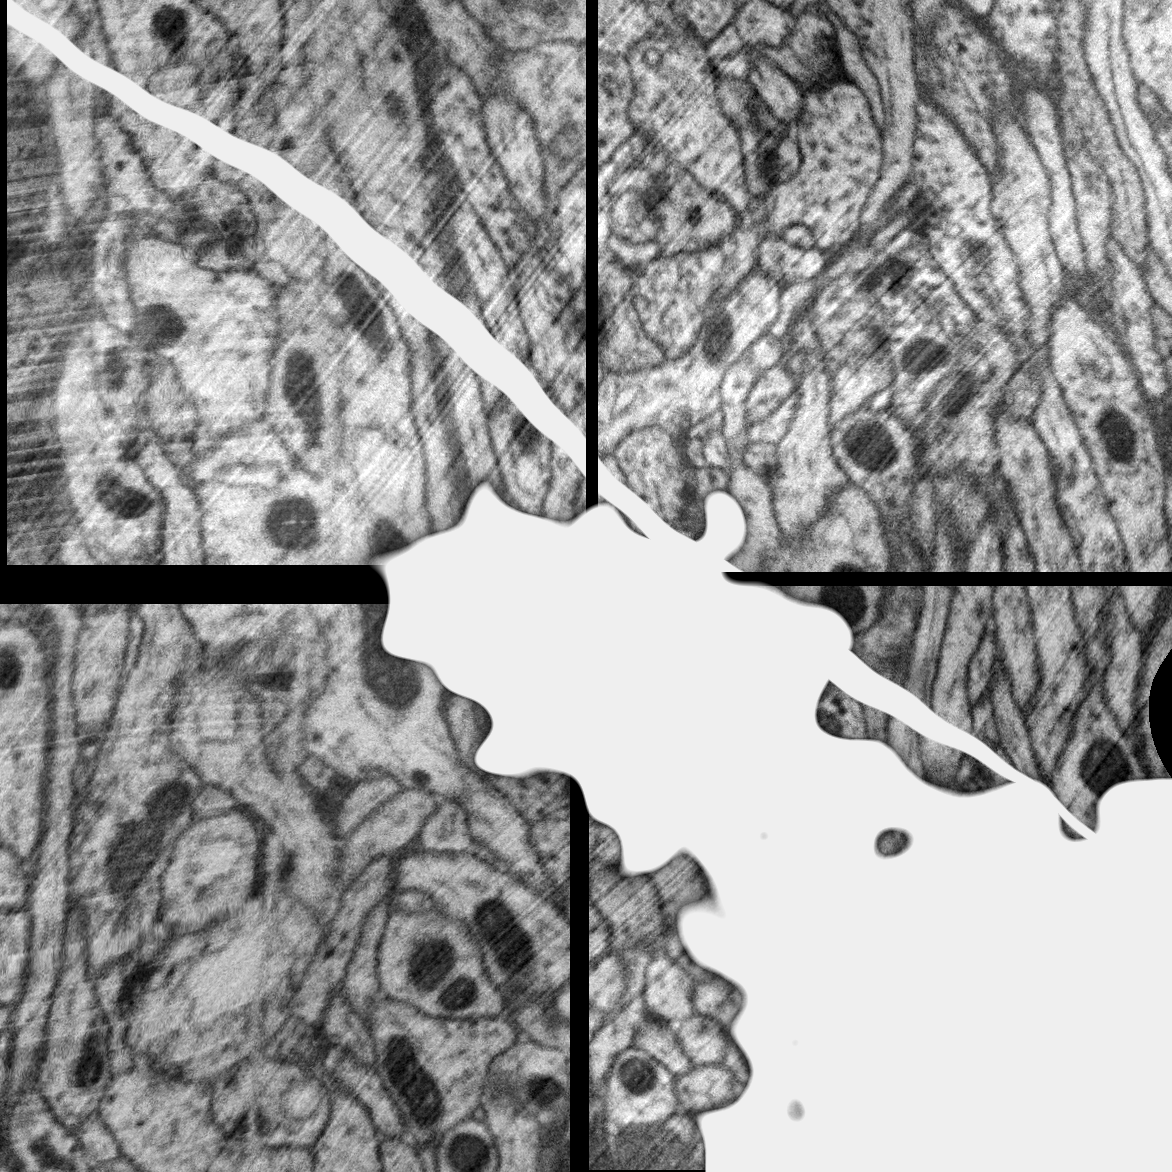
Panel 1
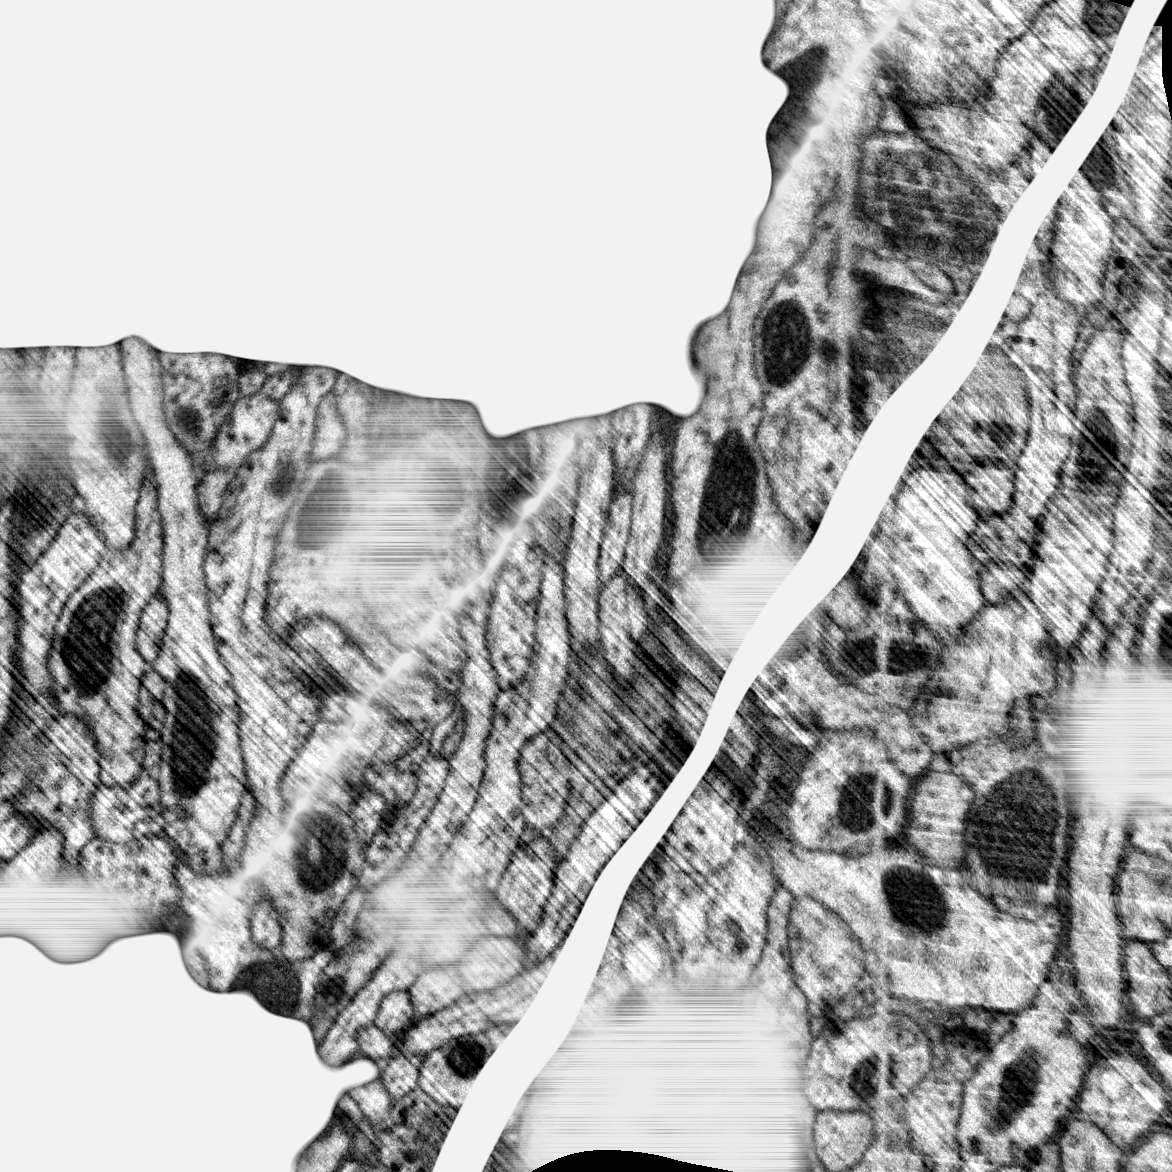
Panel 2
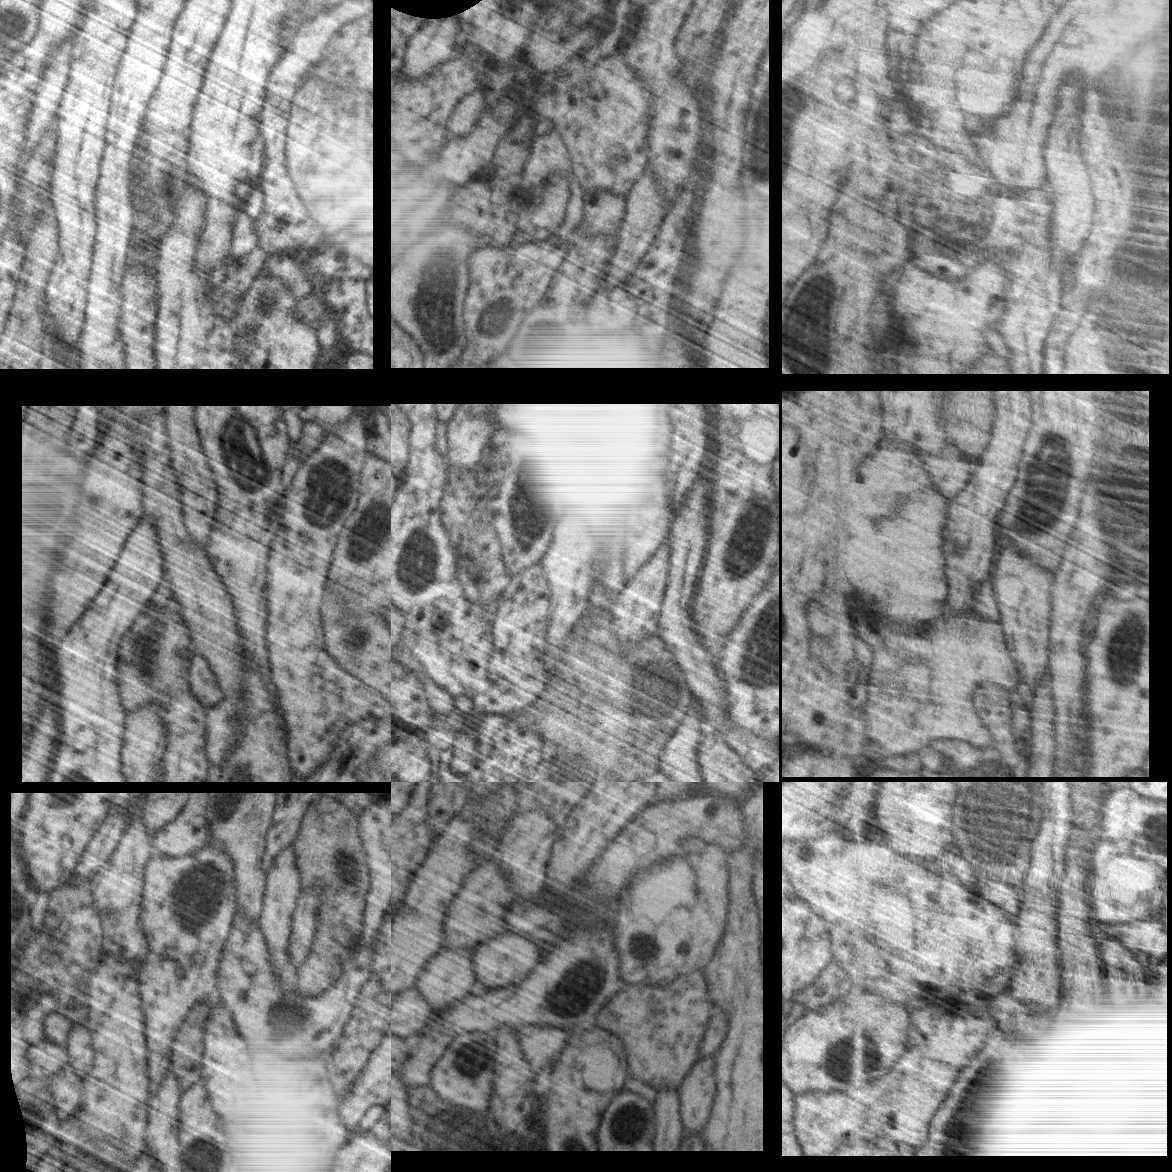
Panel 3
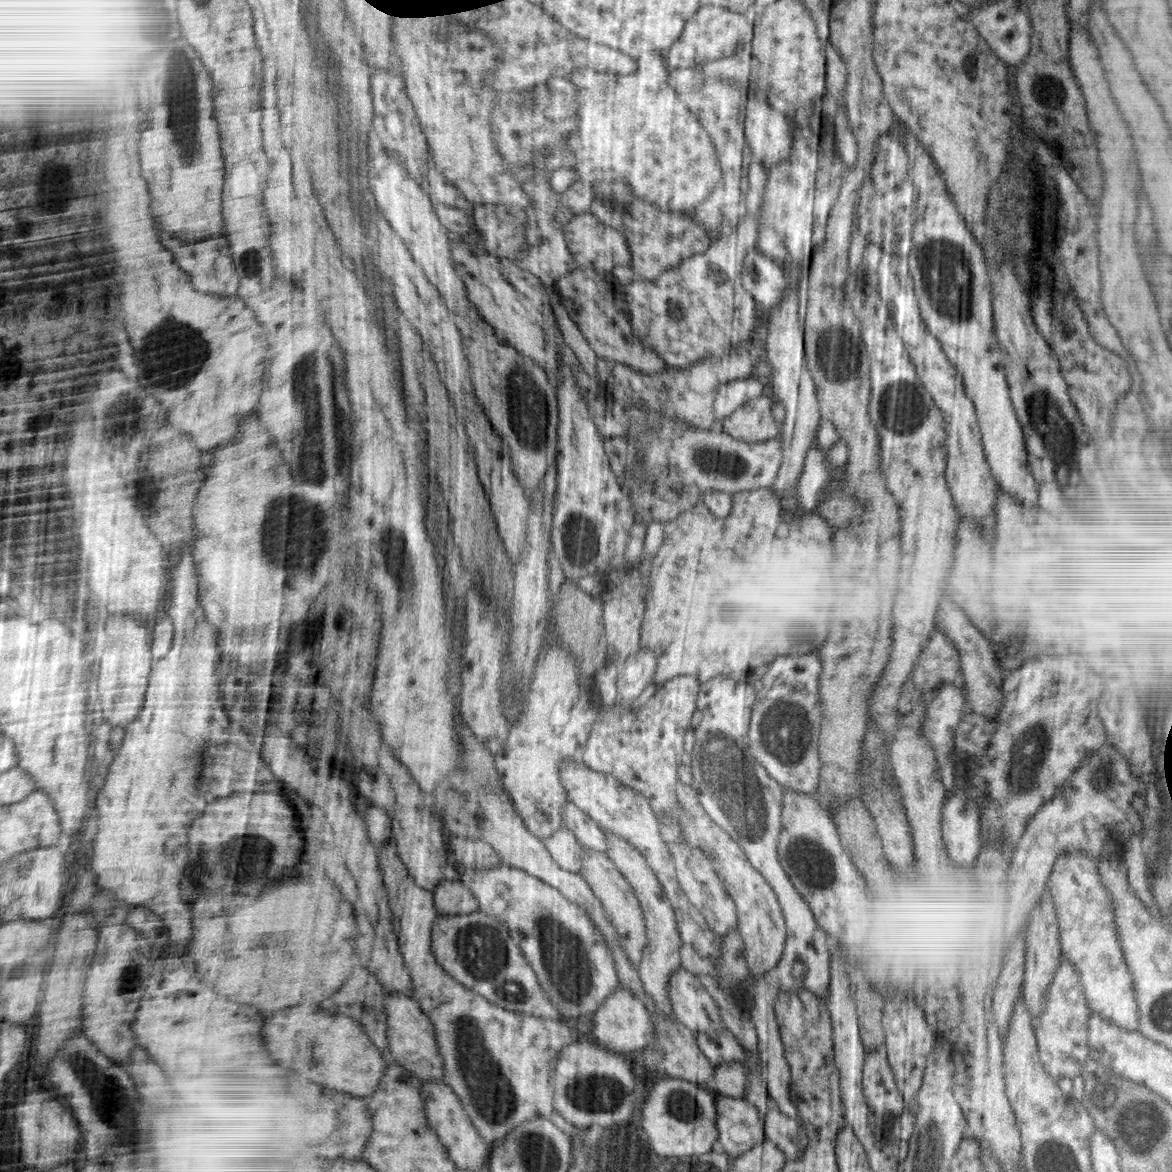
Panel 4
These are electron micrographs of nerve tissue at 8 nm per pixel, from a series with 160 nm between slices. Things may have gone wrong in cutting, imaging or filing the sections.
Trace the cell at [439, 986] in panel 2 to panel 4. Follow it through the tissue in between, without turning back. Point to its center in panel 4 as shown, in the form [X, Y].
[691, 1004]

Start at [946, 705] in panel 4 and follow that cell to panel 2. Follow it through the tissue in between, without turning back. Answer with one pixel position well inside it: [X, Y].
[154, 619]

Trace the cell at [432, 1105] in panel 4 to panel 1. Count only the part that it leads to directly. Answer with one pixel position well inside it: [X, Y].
[402, 1170]

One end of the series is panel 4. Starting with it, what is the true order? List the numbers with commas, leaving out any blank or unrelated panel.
4, 1, 3, 2

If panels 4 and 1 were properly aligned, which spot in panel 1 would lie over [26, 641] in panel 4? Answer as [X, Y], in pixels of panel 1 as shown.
[0, 659]

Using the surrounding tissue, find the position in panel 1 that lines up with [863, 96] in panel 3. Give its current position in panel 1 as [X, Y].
[311, 83]

